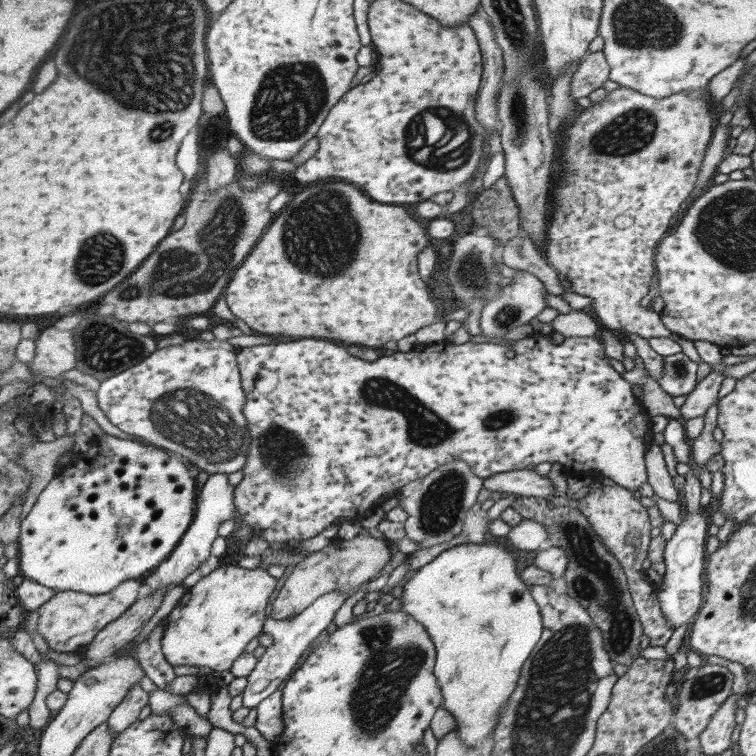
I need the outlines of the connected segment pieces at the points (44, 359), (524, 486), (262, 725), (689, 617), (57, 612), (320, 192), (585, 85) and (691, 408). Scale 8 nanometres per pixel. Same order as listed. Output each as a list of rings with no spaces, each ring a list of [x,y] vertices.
[[[43,328],[35,340],[35,357],[29,369],[48,377],[60,378],[63,372],[75,368],[77,363],[74,329]]]
[[[534,468],[516,469],[510,472],[499,472],[490,478],[484,479],[484,488],[490,491],[506,492],[509,495],[524,497],[538,497],[544,499],[553,492],[553,482],[548,475],[540,476]]]
[[[278,690],[268,696],[262,703],[258,704],[256,710],[256,729],[267,741],[273,742],[284,731],[282,692]]]
[[[683,508],[683,518],[667,541],[663,554],[665,574],[662,586],[658,587],[659,605],[667,623],[676,630],[678,626],[691,624],[703,605],[704,570],[706,563],[707,525],[701,508]]]
[[[130,579],[104,595],[76,591],[57,592],[47,603],[37,608],[37,631],[53,651],[79,655],[109,622],[122,616],[136,602],[140,585],[142,582],[138,579]]]
[[[332,179],[329,182],[324,181],[324,183],[308,186],[308,188],[296,194],[292,201],[276,215],[265,234],[258,240],[255,248],[245,258],[244,263],[236,268],[224,290],[228,308],[234,316],[244,320],[251,330],[260,336],[326,338],[326,341],[334,341],[340,344],[358,344],[364,348],[384,347],[387,342],[398,342],[406,336],[415,335],[420,328],[424,328],[426,325],[430,326],[434,322],[440,322],[440,315],[436,315],[440,310],[439,304],[434,300],[428,285],[422,281],[418,269],[418,254],[430,245],[426,236],[427,230],[424,230],[402,206],[376,203],[358,187],[346,181]]]
[[[602,51],[589,52],[573,72],[570,92],[572,98],[588,96],[609,79],[610,65]]]
[[[712,371],[689,392],[688,398],[679,408],[684,421],[697,416],[704,416],[708,407],[718,402],[719,388],[726,378],[723,372]]]

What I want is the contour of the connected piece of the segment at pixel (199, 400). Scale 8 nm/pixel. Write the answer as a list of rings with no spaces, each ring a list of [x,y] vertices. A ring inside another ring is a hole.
[[[199,338],[185,341],[180,346],[170,346],[156,350],[152,354],[142,359],[138,364],[132,365],[130,368],[109,376],[106,380],[101,381],[100,388],[97,390],[97,401],[101,411],[108,417],[108,420],[122,430],[126,434],[140,436],[149,443],[155,446],[160,446],[170,451],[178,457],[186,457],[189,461],[192,460],[195,466],[201,470],[205,470],[208,475],[214,475],[216,472],[224,472],[228,476],[238,472],[246,464],[248,447],[250,446],[249,432],[247,431],[247,420],[243,415],[243,408],[245,403],[245,394],[243,385],[241,384],[241,374],[239,373],[239,365],[237,364],[237,350],[238,348],[230,345],[230,343],[222,340],[212,340],[212,342],[204,342]]]

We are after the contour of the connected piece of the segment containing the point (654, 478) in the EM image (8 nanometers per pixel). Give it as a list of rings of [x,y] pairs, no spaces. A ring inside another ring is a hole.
[[[652,444],[645,454],[646,472],[648,474],[648,484],[653,488],[654,492],[670,502],[682,503],[680,492],[674,488],[672,478],[667,464],[665,463],[662,449],[660,446]]]

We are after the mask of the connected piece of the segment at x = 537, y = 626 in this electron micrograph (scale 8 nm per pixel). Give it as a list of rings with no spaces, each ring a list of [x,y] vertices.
[[[486,542],[480,544],[465,543],[444,550],[430,563],[416,569],[413,576],[410,577],[403,586],[401,609],[412,616],[414,620],[424,625],[427,633],[431,636],[432,642],[435,644],[437,655],[434,674],[436,675],[436,682],[440,685],[440,694],[442,694],[442,698],[444,698],[444,703],[442,703],[442,707],[440,708],[445,709],[454,717],[454,731],[459,732],[462,744],[466,744],[468,748],[476,748],[476,744],[483,743],[488,734],[494,731],[498,724],[500,724],[500,714],[504,712],[504,706],[506,706],[506,703],[510,700],[510,696],[514,694],[516,685],[518,685],[518,677],[520,676],[522,665],[532,654],[543,631],[543,620],[538,603],[532,598],[530,586],[520,578],[518,572],[514,556],[504,547]]]

